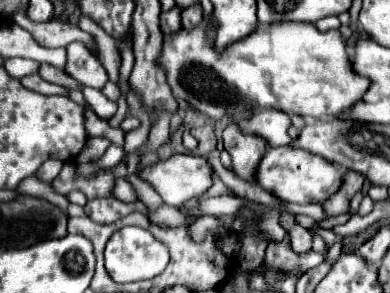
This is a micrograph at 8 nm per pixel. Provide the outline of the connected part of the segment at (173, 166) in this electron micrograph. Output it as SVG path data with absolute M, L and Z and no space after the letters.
M190 152L174 154L166 160L158 160L156 164L150 164L140 172L140 178L146 180L160 194L164 204L176 206L176 208L192 198L200 198L212 186L212 176L214 172L210 164L202 156L192 156Z

